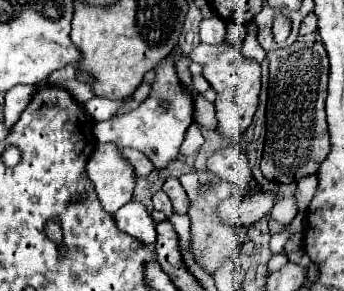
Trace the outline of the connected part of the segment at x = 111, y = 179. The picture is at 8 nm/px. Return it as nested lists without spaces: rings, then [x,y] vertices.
[[[114,143],[96,145],[88,167],[88,177],[94,183],[98,199],[108,213],[116,213],[124,203],[132,199],[136,185],[136,171]]]

